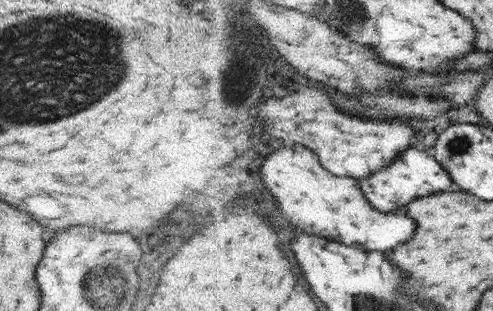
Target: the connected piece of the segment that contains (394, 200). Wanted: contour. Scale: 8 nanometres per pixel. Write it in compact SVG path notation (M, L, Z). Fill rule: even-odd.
M415 146L404 151L398 159L394 159L388 167L382 168L372 177L360 179L360 186L364 188L364 194L376 208L388 213L403 212L406 206L420 197L434 195L442 190L457 189L456 180L452 178L452 174L444 168L444 165L440 164L435 155L431 156Z

